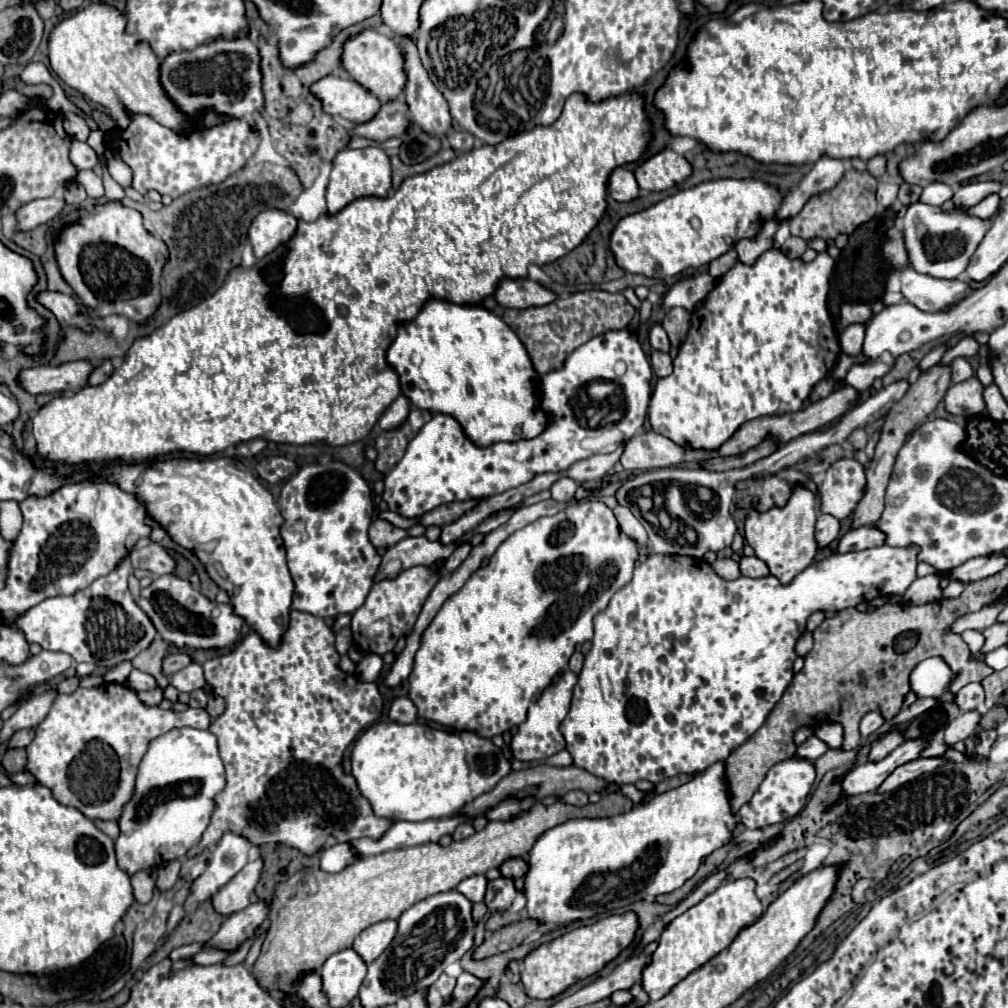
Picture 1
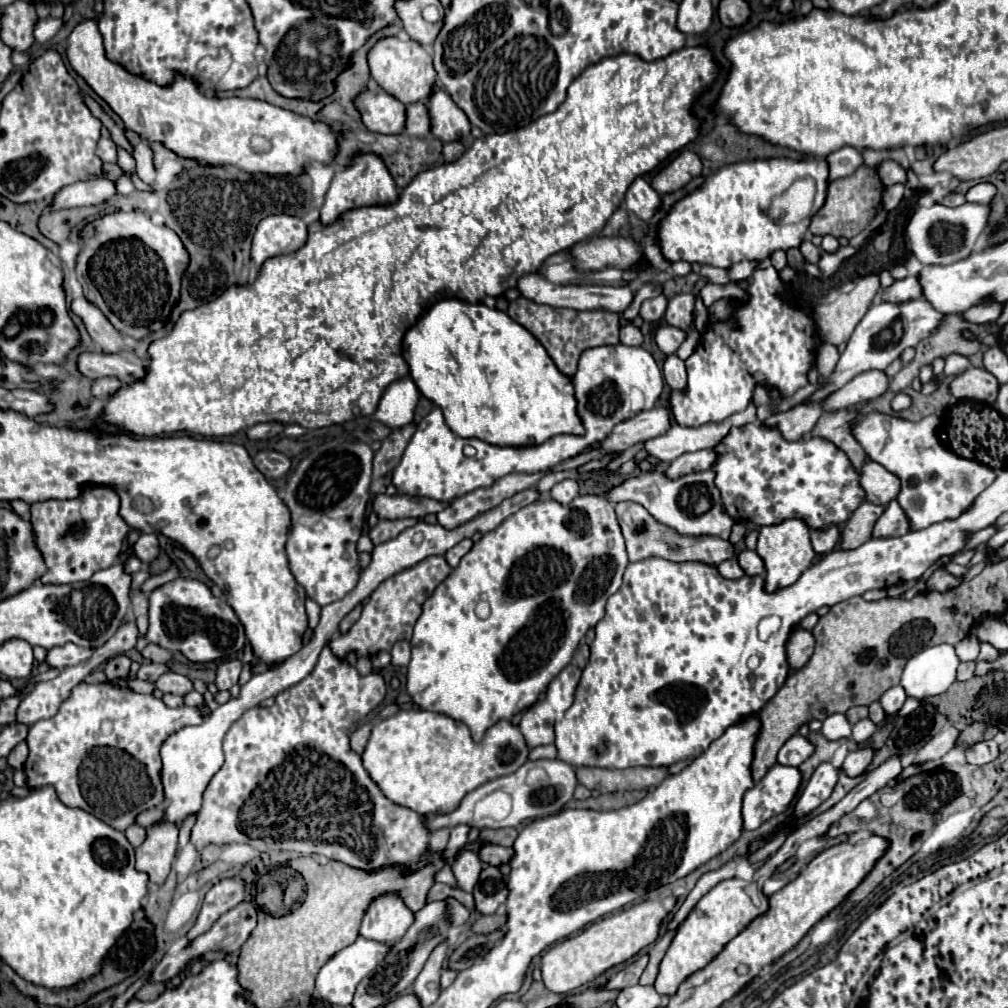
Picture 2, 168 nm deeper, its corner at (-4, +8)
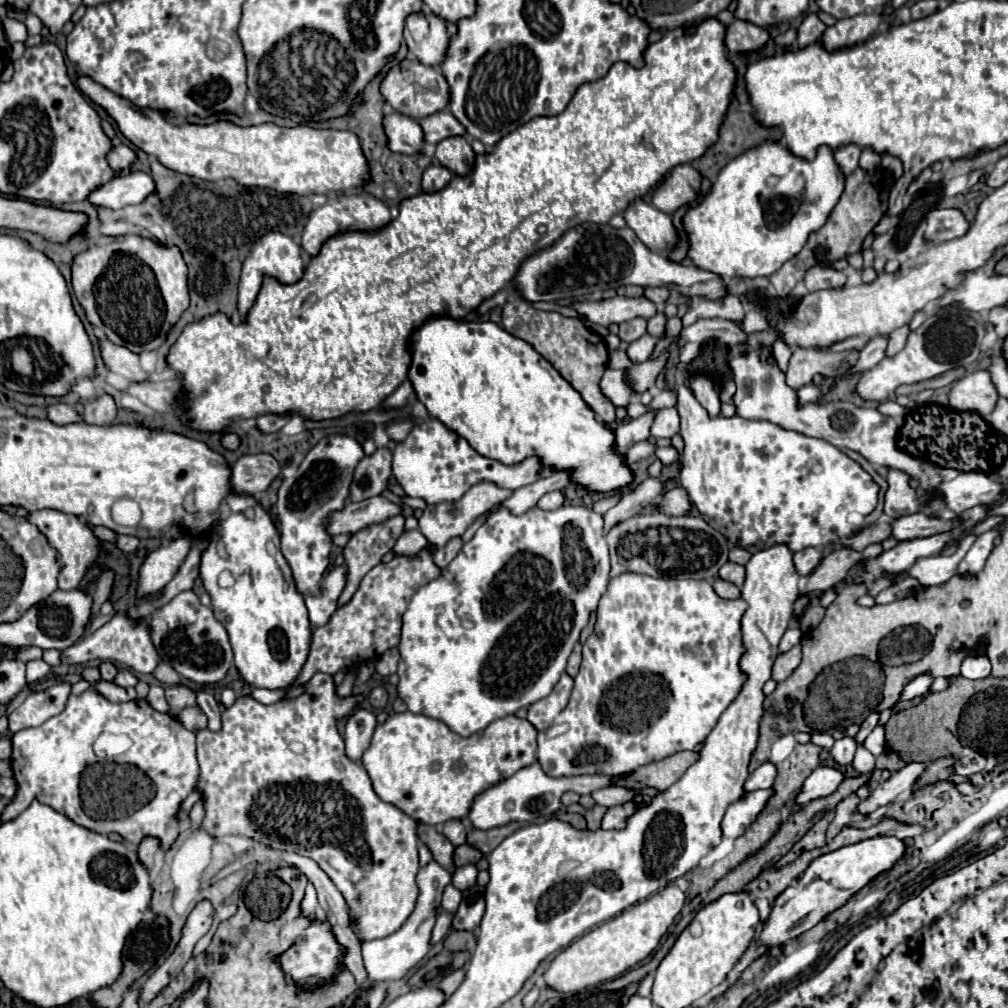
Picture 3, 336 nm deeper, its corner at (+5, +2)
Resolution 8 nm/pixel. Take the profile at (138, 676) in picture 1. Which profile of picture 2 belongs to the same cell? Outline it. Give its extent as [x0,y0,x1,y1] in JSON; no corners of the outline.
[155,672,193,696]

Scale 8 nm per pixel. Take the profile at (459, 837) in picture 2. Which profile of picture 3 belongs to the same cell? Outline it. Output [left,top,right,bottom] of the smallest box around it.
[362,860,452,982]

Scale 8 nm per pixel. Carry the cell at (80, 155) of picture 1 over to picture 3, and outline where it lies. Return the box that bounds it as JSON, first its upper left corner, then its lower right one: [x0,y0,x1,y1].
[108,144,136,170]

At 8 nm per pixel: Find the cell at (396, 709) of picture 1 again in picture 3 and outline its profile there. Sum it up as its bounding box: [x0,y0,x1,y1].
[344,708,376,762]

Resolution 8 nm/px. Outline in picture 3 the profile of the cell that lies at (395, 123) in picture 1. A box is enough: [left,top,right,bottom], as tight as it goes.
[420,110,466,158]

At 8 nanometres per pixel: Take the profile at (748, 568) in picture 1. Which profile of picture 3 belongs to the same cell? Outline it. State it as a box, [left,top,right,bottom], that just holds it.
[718,562,744,588]

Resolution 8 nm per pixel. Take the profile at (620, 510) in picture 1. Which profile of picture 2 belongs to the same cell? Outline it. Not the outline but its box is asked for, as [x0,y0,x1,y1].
[615,502,733,566]

